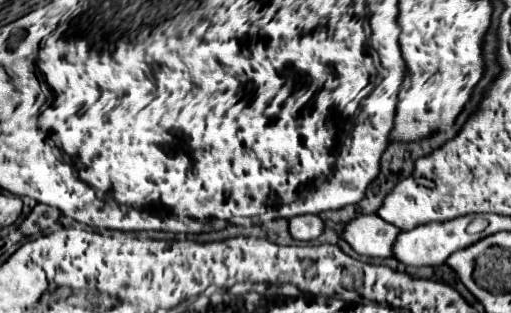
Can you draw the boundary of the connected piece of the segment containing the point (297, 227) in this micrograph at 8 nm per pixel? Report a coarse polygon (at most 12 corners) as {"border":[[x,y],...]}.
{"border":[[317,215],[289,221],[289,233],[297,241],[317,239],[325,223]]}

